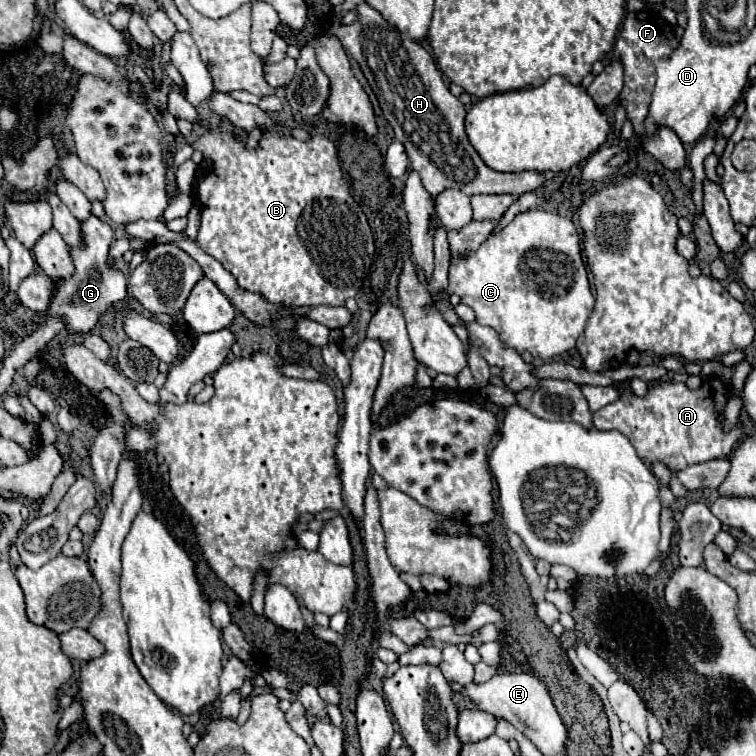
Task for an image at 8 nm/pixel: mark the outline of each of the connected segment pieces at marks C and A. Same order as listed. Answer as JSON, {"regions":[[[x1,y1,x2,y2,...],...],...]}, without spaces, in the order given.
{"regions":[[[526,211,514,217,510,225,490,235,480,249,466,251,460,257,450,257,448,289,458,295,464,305,472,307,480,325,492,327,502,345,518,353,532,353,534,359,548,361,576,347,576,339,584,333,586,321,594,309,594,297,588,285,588,273,580,257,580,237,574,223,552,211]],[[666,379,650,387,644,397,638,397,626,383,622,385,620,397,614,403,608,403,594,413,594,427,600,431,616,429,626,435,630,443,634,441,634,449,646,465,660,461,672,471,680,471,688,465,730,455,734,443,742,439,744,429,740,425,736,425,730,433,724,433,720,427,728,401,728,397,724,399,722,391,728,393,728,387,716,379,712,379,712,387,710,381,706,381,698,391,690,391,684,383,672,383]]]}

